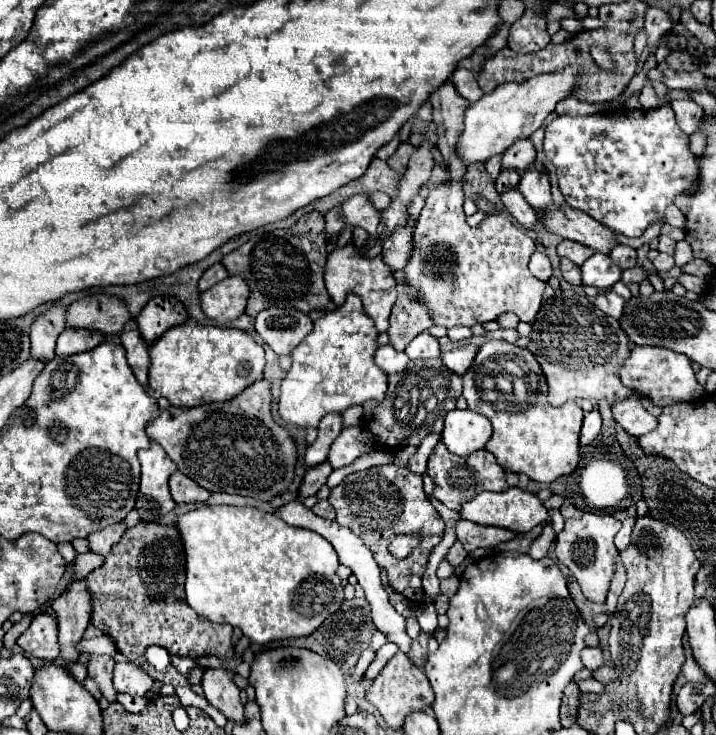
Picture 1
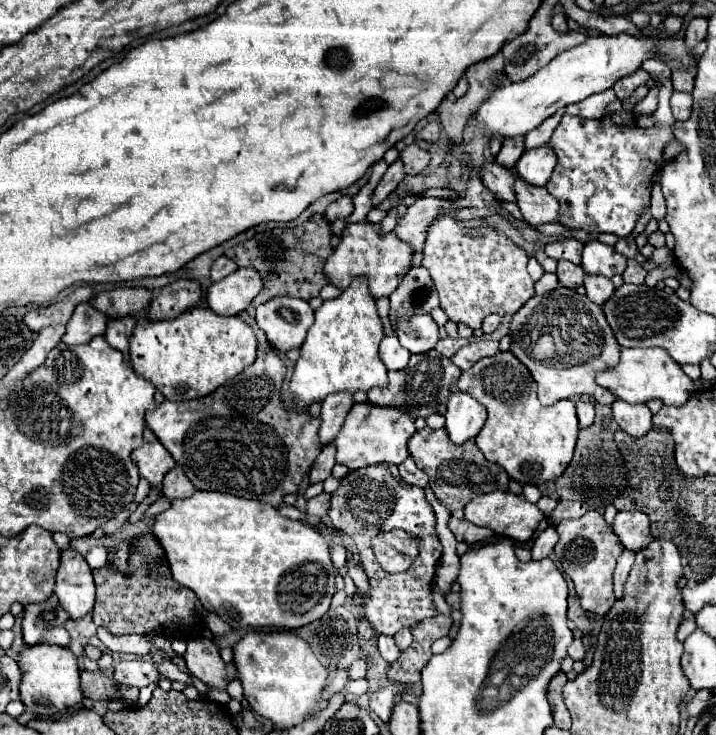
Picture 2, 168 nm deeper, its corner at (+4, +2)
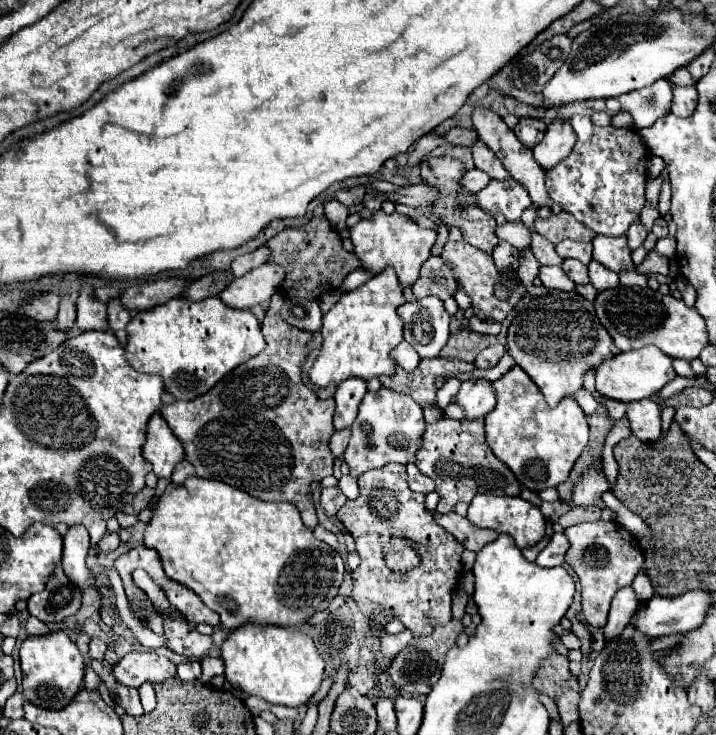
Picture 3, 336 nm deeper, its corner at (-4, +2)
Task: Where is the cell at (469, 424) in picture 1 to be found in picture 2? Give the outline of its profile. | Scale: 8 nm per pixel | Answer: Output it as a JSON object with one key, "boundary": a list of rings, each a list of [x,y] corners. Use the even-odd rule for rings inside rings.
{"boundary":[[[464,391],[450,393],[446,403],[446,429],[452,443],[462,445],[474,439],[486,421],[486,409],[474,397]]]}

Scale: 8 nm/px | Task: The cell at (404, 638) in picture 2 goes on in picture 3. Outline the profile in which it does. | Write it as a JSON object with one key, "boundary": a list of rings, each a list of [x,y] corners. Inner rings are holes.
{"boundary":[[[402,631],[402,633],[398,633],[398,635],[392,635],[392,637],[388,637],[388,641],[386,641],[386,647],[388,647],[388,651],[392,653],[392,655],[396,655],[396,653],[400,653],[408,643],[412,641],[412,635],[410,635],[410,631]]]}

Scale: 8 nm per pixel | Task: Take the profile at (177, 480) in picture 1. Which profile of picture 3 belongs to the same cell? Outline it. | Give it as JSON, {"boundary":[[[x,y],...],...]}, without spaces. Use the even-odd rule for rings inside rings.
{"boundary":[[[186,459],[184,461],[180,461],[178,465],[176,465],[176,469],[174,469],[174,473],[172,473],[172,483],[174,485],[182,485],[188,477],[192,477],[194,475],[194,469],[192,469],[192,463],[188,463]]]}

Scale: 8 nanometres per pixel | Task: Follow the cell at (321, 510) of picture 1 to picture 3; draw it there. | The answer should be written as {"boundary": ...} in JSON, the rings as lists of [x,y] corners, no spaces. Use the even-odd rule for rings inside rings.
{"boundary":[[[332,487],[332,489],[322,489],[322,495],[320,495],[320,505],[324,509],[324,513],[328,517],[334,517],[338,513],[338,509],[344,505],[346,497],[342,495],[342,491],[338,487]]]}

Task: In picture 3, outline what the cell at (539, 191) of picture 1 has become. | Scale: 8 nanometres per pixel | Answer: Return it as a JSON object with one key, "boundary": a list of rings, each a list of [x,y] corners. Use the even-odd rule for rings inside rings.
{"boundary":[[[556,119],[548,125],[544,139],[532,149],[532,153],[536,163],[548,171],[570,155],[574,143],[576,143],[576,133],[572,131],[570,123]]]}

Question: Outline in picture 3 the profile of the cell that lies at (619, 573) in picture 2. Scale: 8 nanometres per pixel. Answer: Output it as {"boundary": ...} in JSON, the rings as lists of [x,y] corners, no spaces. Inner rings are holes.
{"boundary":[[[628,585],[624,589],[620,589],[612,601],[612,609],[610,609],[610,617],[608,617],[608,623],[604,627],[604,633],[606,633],[606,639],[612,639],[616,635],[620,635],[624,629],[624,625],[632,619],[634,611],[638,609],[640,601],[634,593],[634,589]]]}

